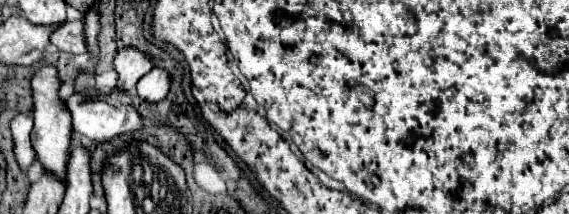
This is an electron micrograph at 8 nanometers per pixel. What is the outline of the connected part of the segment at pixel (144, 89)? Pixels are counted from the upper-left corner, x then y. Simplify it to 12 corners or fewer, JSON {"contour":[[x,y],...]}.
{"contour":[[152,68],[136,84],[136,94],[148,104],[166,98],[170,78]]}

